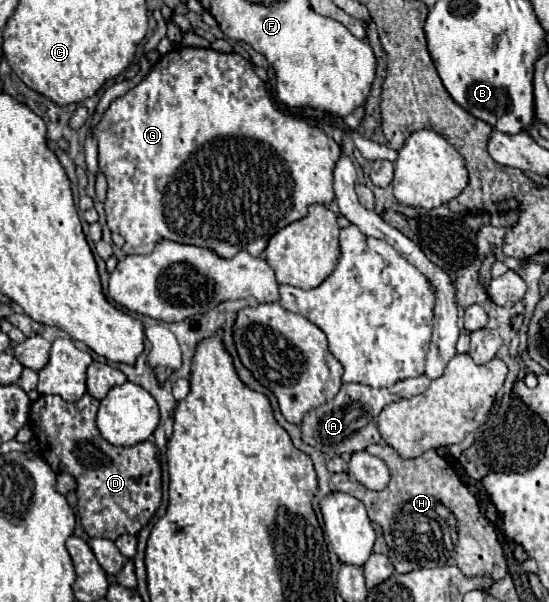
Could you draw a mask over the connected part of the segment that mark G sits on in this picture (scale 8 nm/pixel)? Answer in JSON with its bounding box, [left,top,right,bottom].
[96,48,340,258]

